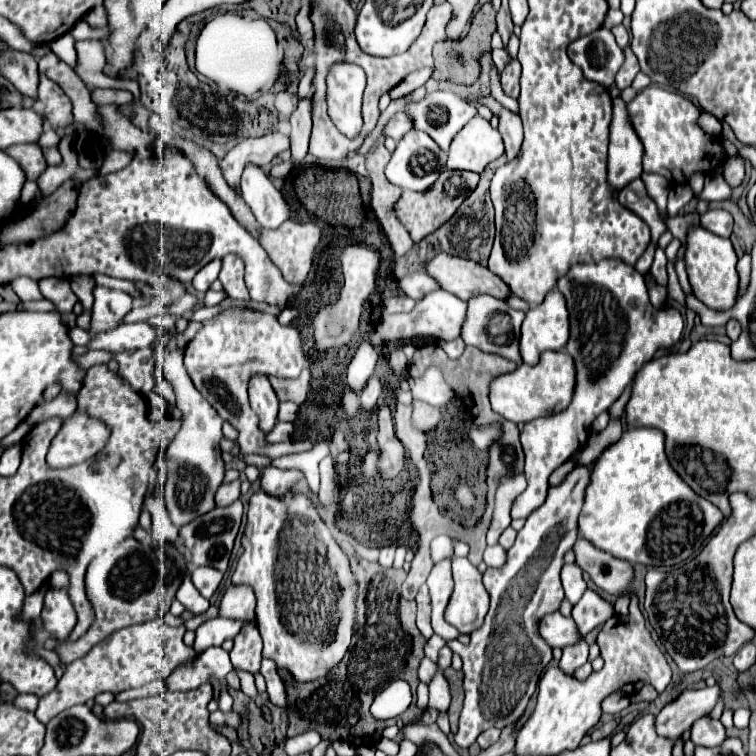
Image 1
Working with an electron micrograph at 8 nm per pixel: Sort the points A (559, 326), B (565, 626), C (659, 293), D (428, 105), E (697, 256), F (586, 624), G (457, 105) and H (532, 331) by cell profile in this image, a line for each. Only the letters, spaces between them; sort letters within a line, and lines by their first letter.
A H
B
C
D G
E
F

